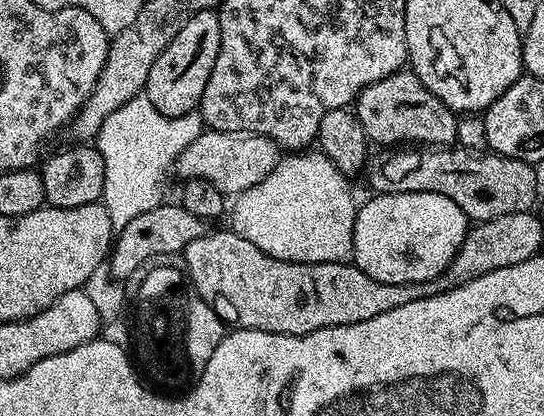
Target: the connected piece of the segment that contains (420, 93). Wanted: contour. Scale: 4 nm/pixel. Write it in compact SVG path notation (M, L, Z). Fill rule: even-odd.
M413 70L393 72L363 88L356 101L356 115L367 141L375 140L378 146L450 146L456 141L459 117L420 82Z

